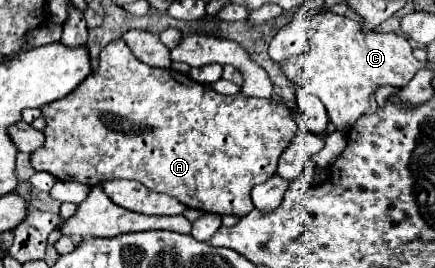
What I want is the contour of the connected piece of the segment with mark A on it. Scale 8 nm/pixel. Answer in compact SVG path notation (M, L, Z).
M122 40L110 42L100 52L98 70L90 72L68 96L44 106L42 116L46 120L46 142L30 156L38 172L48 172L58 180L82 182L90 188L116 178L136 180L148 190L176 198L186 208L220 216L246 216L254 210L250 190L276 174L278 158L298 132L288 108L244 94L224 96L172 68L150 68Z

